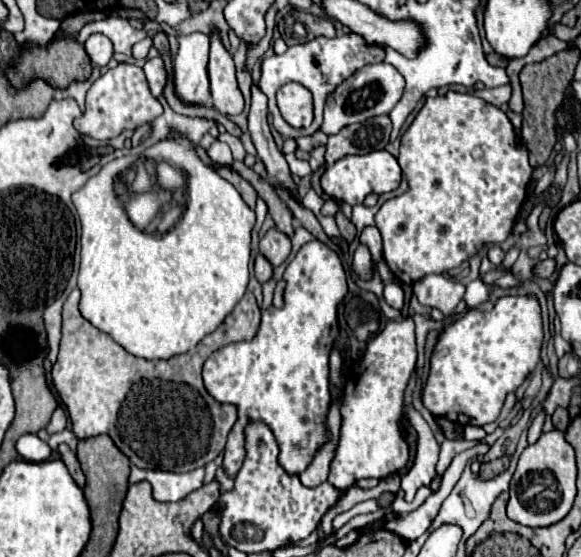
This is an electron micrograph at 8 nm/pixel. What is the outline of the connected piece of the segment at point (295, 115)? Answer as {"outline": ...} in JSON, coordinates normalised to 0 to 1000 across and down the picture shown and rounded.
{"outline":[[[511,147],[491,151],[477,165],[477,187],[487,205],[487,212],[504,226],[504,230],[528,230],[539,215],[539,180],[535,165],[522,158]]]}

